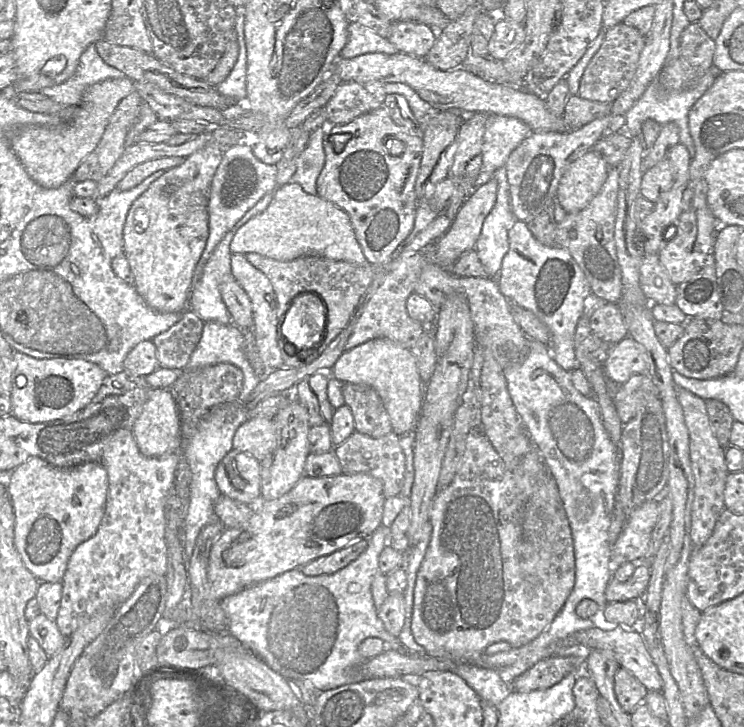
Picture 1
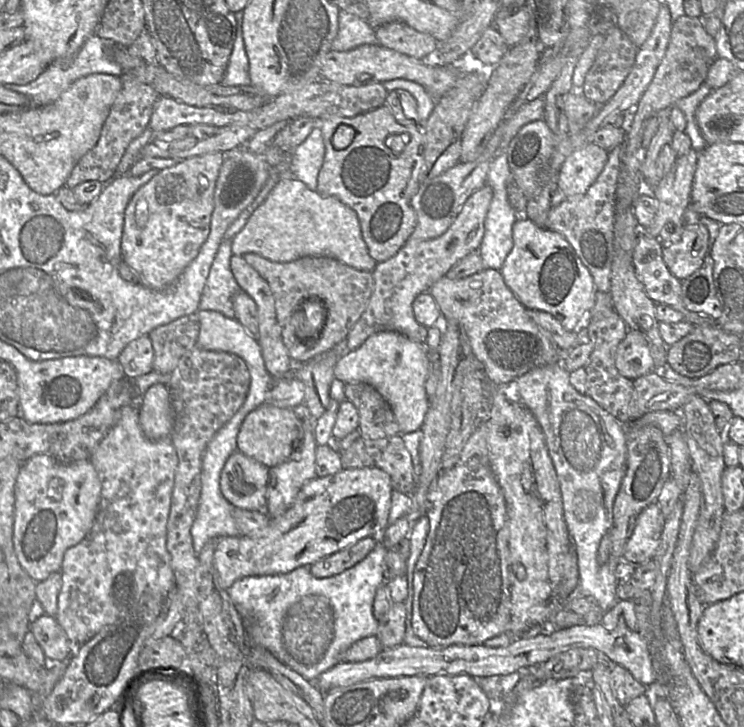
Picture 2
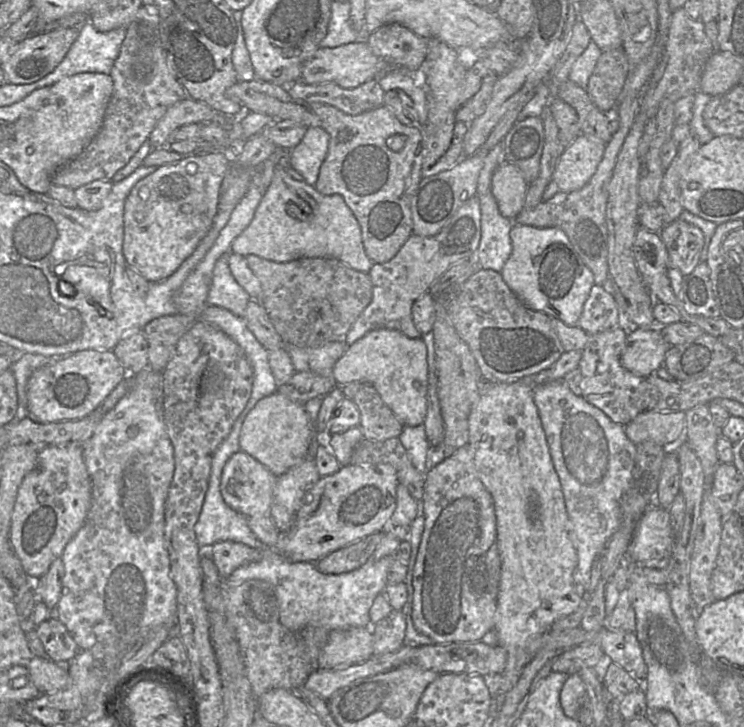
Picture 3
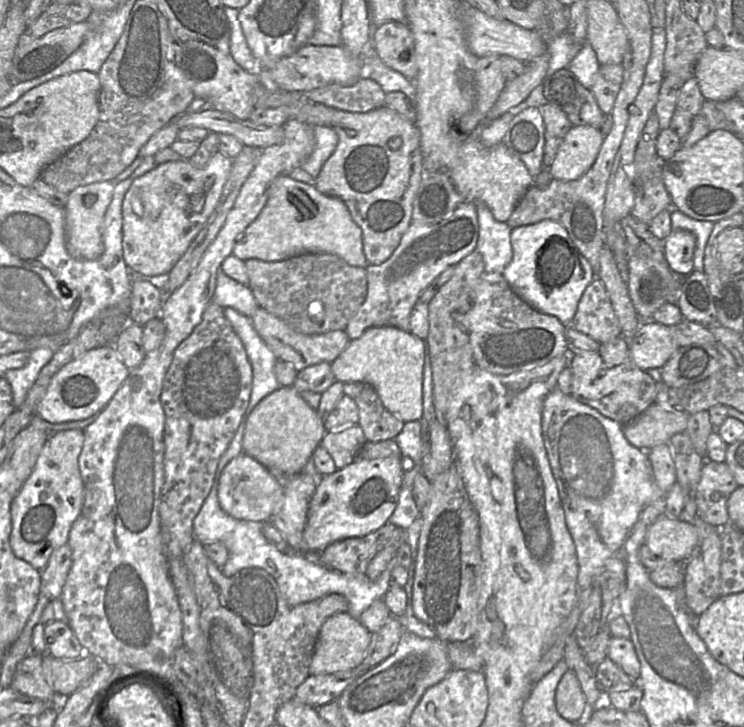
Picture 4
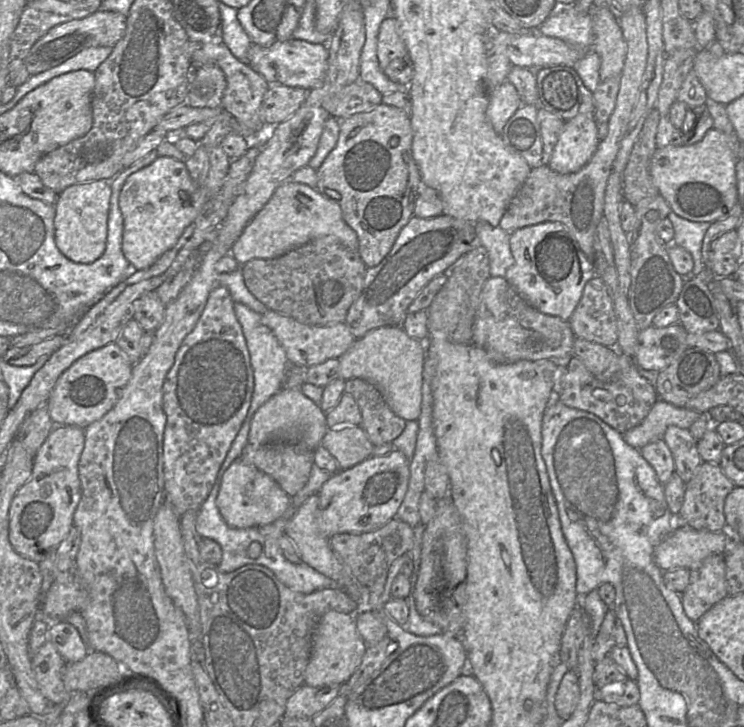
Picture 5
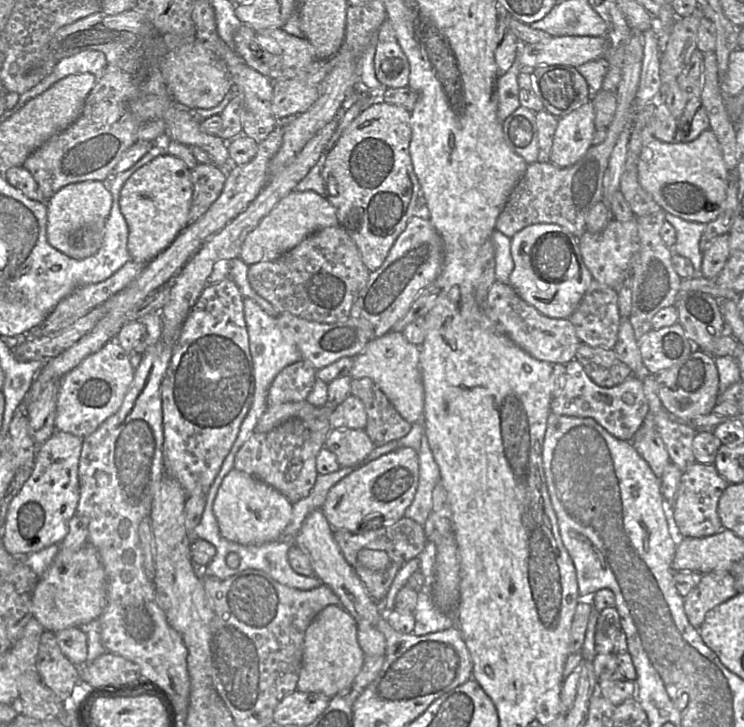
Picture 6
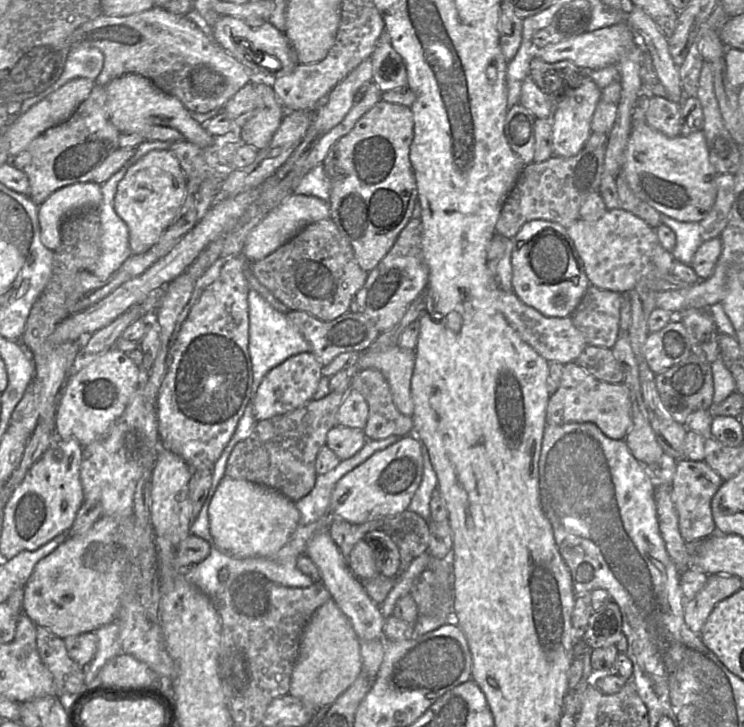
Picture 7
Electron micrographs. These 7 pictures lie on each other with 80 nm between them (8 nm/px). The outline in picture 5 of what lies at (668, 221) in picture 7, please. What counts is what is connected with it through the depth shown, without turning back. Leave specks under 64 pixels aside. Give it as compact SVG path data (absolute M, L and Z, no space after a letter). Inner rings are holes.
M670 211L667 218L672 223L674 229L674 238L671 244L680 246L687 250L693 259L693 269L690 277L704 274L705 264L702 261L702 241L710 223L693 222L678 216Z

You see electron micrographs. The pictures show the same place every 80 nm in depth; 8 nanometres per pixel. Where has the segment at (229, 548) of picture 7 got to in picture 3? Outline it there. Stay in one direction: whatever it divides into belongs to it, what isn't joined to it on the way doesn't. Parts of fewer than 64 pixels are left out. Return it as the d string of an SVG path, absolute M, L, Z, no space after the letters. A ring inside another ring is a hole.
M239 450L223 467L220 492L225 503L247 518L269 515L276 476L251 455Z

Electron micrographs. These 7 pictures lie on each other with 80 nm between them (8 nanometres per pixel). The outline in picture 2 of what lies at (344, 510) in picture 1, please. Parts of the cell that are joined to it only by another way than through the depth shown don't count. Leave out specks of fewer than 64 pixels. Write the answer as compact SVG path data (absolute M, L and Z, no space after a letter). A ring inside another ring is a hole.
M356 468L356 469L341 469L339 472L325 477L315 477L306 482L299 490L292 505L281 515L270 518L268 525L256 536L238 535L238 536L224 536L216 540L216 547L213 553L214 566L218 574L218 582L220 586L226 590L238 579L247 576L263 576L263 575L277 575L290 572L298 567L309 567L315 562L342 550L355 542L366 537L378 538L381 533L388 526L387 519L391 504L391 481L387 473L379 468Z

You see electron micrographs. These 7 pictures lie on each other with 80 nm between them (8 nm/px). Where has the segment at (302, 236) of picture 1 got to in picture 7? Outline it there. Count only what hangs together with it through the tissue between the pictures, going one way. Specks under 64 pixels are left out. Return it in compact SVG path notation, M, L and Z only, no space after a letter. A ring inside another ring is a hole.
M293 193L269 212L248 234L241 255L249 262L259 261L295 237L307 225L330 218L329 203L317 197Z

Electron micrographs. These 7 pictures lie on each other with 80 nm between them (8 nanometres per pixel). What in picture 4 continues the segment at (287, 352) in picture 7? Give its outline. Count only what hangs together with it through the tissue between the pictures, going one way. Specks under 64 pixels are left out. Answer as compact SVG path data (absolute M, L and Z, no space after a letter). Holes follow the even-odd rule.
M231 307L224 308L224 315L242 341L252 366L250 401L243 415L247 416L247 412L280 387L274 372L278 358L259 336L250 317Z

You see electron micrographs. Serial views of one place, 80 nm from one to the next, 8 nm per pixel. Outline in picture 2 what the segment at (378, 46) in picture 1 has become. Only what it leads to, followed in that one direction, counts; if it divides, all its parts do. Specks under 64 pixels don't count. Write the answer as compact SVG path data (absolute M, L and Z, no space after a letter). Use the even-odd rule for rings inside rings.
M340 10L338 17L338 33L332 42L331 49L348 51L363 44L377 44L375 29L366 20Z

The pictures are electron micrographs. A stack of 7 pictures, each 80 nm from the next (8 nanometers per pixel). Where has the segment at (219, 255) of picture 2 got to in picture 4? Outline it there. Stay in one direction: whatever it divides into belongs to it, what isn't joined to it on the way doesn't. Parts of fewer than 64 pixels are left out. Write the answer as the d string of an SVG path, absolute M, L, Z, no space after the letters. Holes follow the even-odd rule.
M221 268L217 273L216 288L212 301L223 308L234 308L248 317L260 307L251 289L226 275Z

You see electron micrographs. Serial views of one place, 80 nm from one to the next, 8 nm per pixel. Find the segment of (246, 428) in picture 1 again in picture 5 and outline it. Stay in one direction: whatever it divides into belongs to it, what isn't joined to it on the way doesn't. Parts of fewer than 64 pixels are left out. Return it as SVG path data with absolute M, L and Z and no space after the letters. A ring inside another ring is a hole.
M282 387L253 415L248 443L253 445L298 443L314 451L321 444L327 429L329 428L326 425L326 413L304 396L300 388Z

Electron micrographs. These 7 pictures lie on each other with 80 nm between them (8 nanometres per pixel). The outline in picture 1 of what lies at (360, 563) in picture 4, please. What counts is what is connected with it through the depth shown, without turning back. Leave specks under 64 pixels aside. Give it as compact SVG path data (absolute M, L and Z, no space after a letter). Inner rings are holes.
M367 538L356 540L329 555L321 556L300 569L306 576L333 574L354 561L367 547Z

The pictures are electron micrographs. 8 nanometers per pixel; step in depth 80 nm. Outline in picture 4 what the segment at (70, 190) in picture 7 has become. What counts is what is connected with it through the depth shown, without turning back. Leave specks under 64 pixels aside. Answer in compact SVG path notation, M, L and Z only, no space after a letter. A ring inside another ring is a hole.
M110 180L97 181L76 187L68 193L65 211L66 249L77 259L95 260L105 251L102 238L104 215L113 196L114 183Z

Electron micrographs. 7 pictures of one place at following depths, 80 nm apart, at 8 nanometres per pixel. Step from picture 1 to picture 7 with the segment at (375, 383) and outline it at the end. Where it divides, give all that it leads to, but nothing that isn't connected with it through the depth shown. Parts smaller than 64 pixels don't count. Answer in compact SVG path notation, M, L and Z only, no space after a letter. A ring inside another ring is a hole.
M399 345L384 351L366 349L361 352L357 370L377 369L386 378L393 402L400 413L412 416L411 378L415 365L415 350Z

